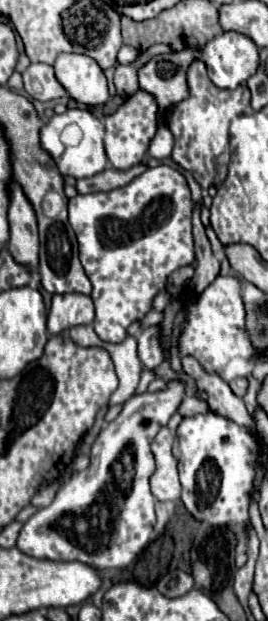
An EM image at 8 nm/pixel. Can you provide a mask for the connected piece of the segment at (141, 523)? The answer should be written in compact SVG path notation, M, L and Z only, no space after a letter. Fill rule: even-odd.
M181 379L167 381L163 391L133 395L119 417L97 435L89 467L63 483L55 499L23 525L17 547L37 559L79 561L99 571L127 567L147 547L155 525L155 497L149 489L155 461L149 445L183 397Z

